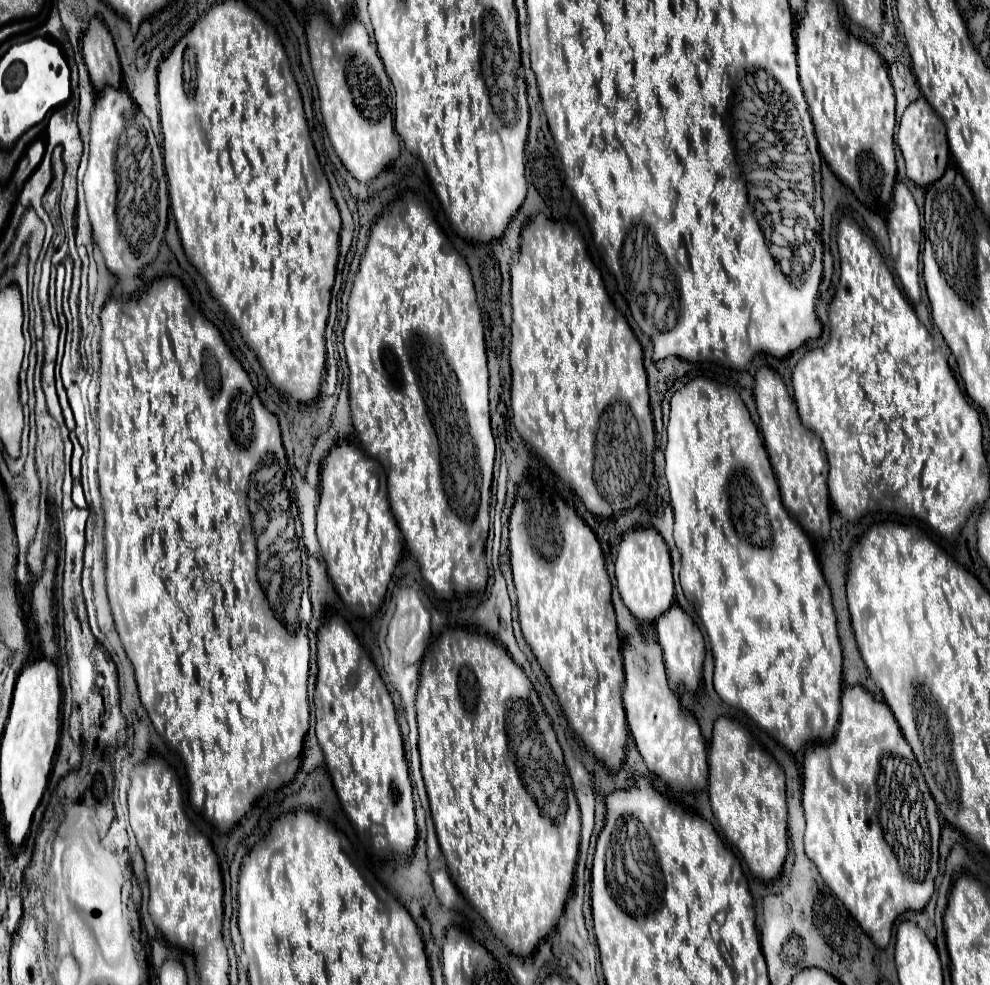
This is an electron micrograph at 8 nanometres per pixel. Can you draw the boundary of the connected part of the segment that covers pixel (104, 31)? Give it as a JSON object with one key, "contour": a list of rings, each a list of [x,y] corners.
{"contour":[[[98,18],[90,20],[90,26],[82,38],[82,56],[96,90],[102,90],[104,86],[120,88],[122,70],[118,64],[114,40],[106,24]]]}

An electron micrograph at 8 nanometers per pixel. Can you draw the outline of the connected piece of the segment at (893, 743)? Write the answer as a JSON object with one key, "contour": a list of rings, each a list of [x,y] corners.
{"contour":[[[846,686],[842,692],[842,712],[840,712],[840,724],[836,730],[836,736],[832,742],[828,744],[816,744],[810,746],[806,750],[804,762],[802,762],[802,778],[804,778],[804,788],[802,788],[802,804],[804,804],[804,814],[806,814],[806,836],[804,836],[804,844],[806,844],[806,854],[808,858],[816,864],[820,876],[824,878],[824,882],[830,886],[830,890],[838,896],[838,900],[850,910],[850,914],[858,920],[858,924],[864,928],[864,932],[868,936],[872,936],[874,944],[880,948],[886,948],[888,940],[890,940],[890,930],[894,926],[894,920],[906,912],[906,910],[922,910],[928,900],[934,894],[934,880],[938,874],[938,842],[940,842],[940,822],[938,822],[938,806],[926,786],[924,774],[912,754],[912,748],[908,746],[908,742],[904,740],[900,726],[896,722],[896,718],[892,716],[892,712],[886,708],[884,702],[876,700],[868,690],[864,690],[862,686]]]}

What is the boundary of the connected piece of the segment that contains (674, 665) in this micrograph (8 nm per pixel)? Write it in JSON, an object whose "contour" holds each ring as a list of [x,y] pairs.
{"contour":[[[674,604],[668,612],[664,612],[656,622],[654,622],[656,634],[658,634],[658,642],[664,650],[664,658],[666,658],[666,672],[670,680],[676,680],[680,684],[684,684],[688,690],[696,692],[700,686],[700,678],[702,678],[702,662],[704,662],[704,638],[702,632],[698,628],[698,624],[678,606]]]}

